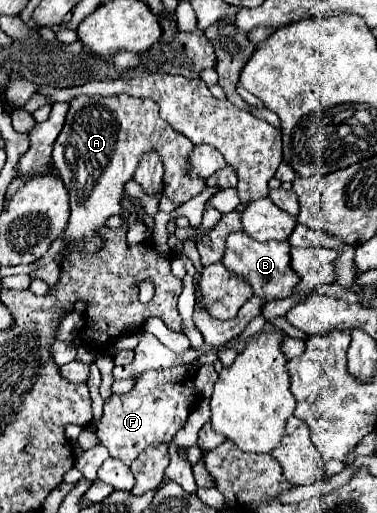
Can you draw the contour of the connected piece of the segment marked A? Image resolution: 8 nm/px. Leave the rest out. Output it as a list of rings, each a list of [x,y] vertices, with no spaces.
[[[125,93],[111,97],[75,97],[51,153],[55,167],[69,189],[71,203],[69,227],[63,235],[67,245],[61,251],[61,257],[55,259],[59,267],[65,265],[67,253],[77,243],[83,243],[83,255],[95,255],[101,251],[103,237],[99,231],[107,227],[107,221],[113,215],[121,217],[125,185],[133,179],[143,153],[155,151],[161,157],[165,167],[165,197],[169,197],[175,205],[183,205],[205,191],[205,179],[189,175],[189,155],[193,147],[195,145],[185,135],[173,131],[173,127],[159,117],[159,107],[151,99],[129,97]]]

